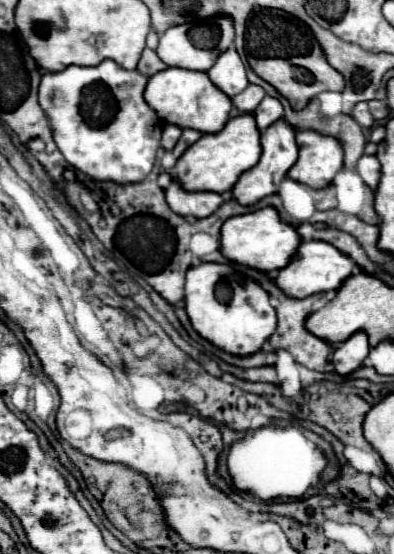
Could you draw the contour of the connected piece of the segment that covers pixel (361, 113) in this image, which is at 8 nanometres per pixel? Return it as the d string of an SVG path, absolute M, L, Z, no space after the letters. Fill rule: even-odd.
M359 101L359 103L353 107L351 115L353 115L353 119L355 119L361 127L373 127L373 123L375 123L375 119L371 117L369 107L367 107L365 101Z

